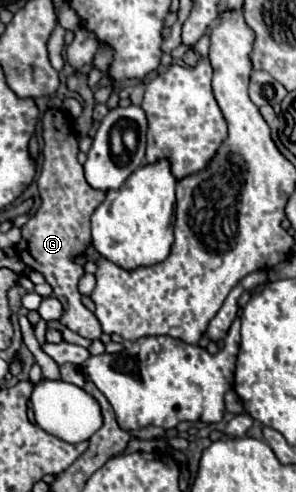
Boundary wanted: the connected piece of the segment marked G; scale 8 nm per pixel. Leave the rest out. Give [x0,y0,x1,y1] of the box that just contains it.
[16,109,106,339]

